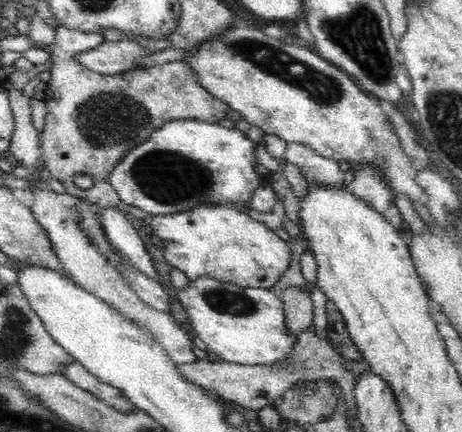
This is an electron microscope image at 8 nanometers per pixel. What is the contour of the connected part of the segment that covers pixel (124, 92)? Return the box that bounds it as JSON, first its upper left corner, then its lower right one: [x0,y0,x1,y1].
[39,25,231,208]

